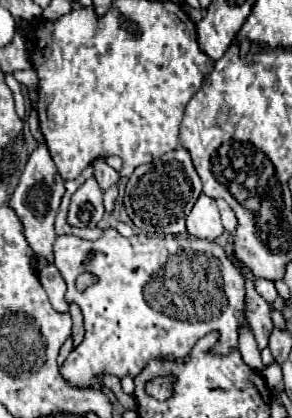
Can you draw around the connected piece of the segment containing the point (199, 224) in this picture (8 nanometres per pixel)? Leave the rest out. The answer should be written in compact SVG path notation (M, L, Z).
M201 195L187 215L187 231L197 239L217 239L223 233L221 217L215 199Z

